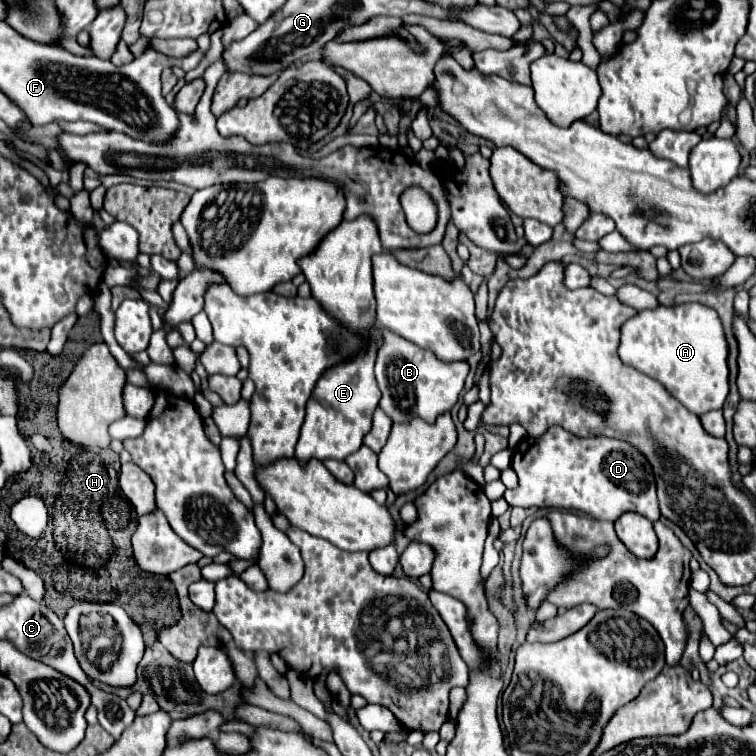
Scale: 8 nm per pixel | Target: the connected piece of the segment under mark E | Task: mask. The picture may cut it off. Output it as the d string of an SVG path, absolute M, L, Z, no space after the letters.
M369 344L361 354L351 358L349 362L345 362L341 366L333 366L331 370L327 370L325 376L317 382L313 396L307 404L307 416L305 416L301 436L299 436L299 442L297 442L297 448L295 448L295 458L301 464L307 464L311 458L315 458L315 460L327 460L327 458L345 460L349 454L359 450L359 446L363 444L363 436L371 430L373 410L377 408L377 404L381 400L381 392L379 392L375 378L373 378L375 356L377 356L377 346Z

